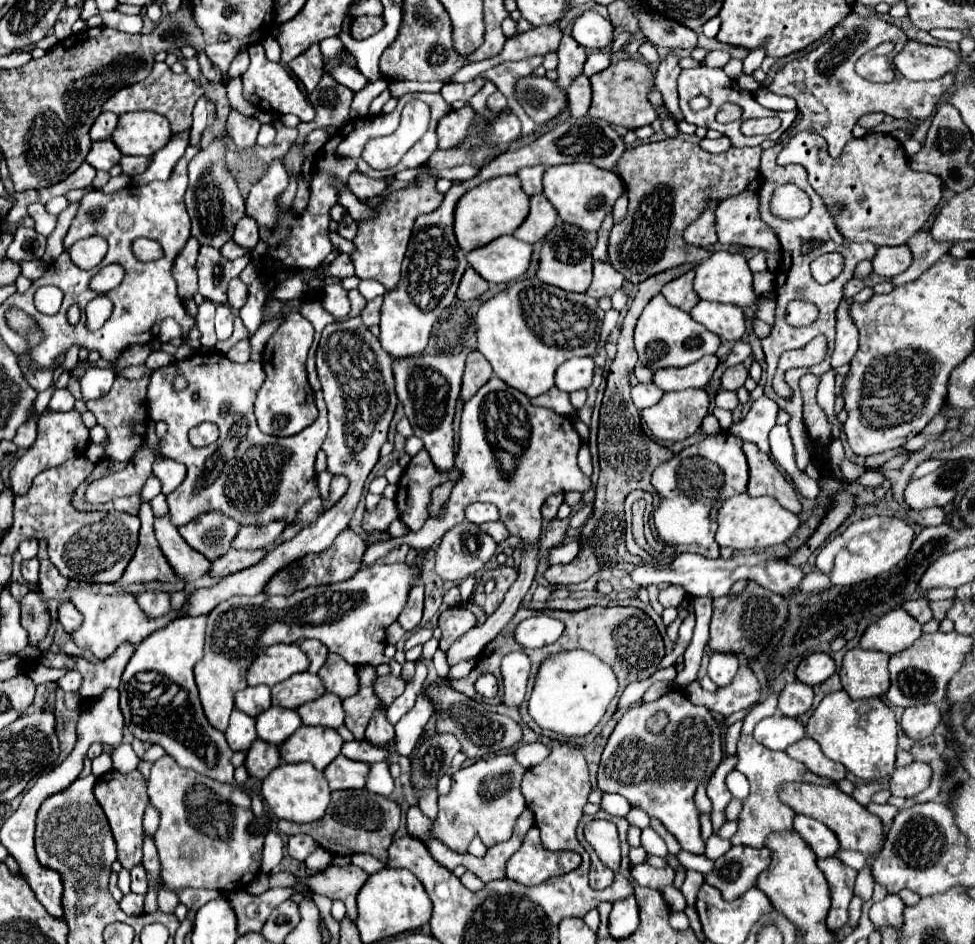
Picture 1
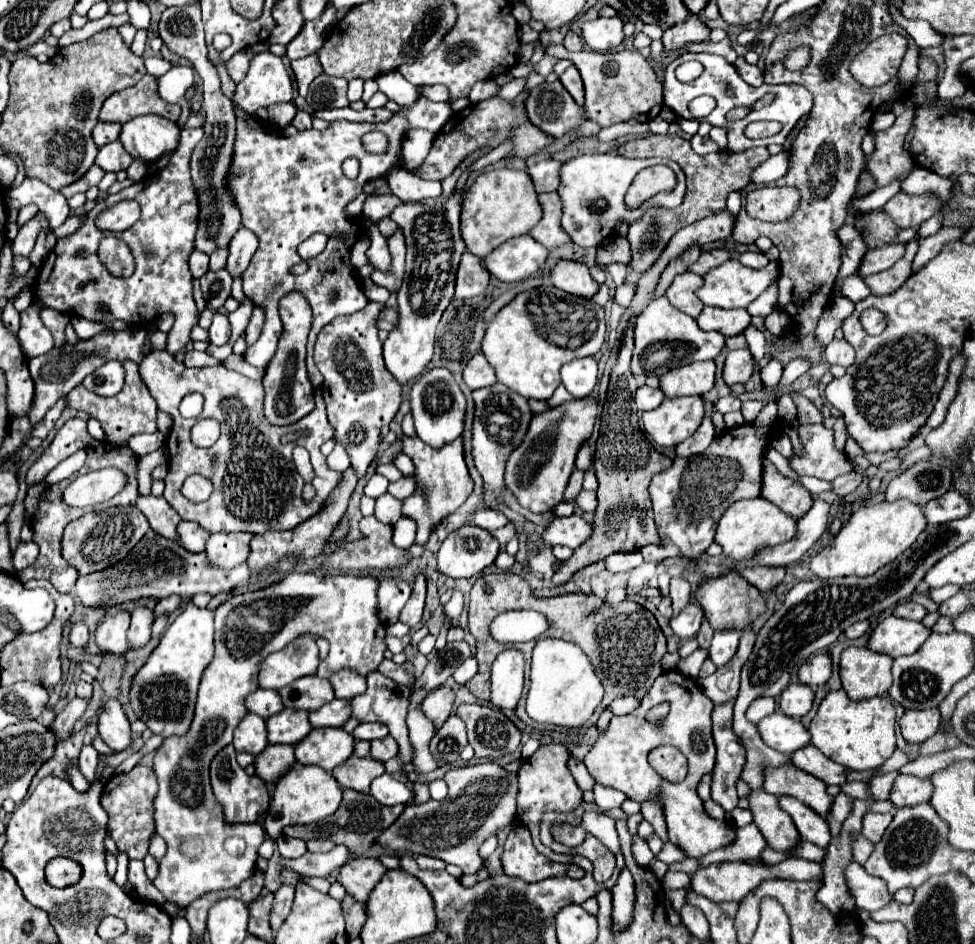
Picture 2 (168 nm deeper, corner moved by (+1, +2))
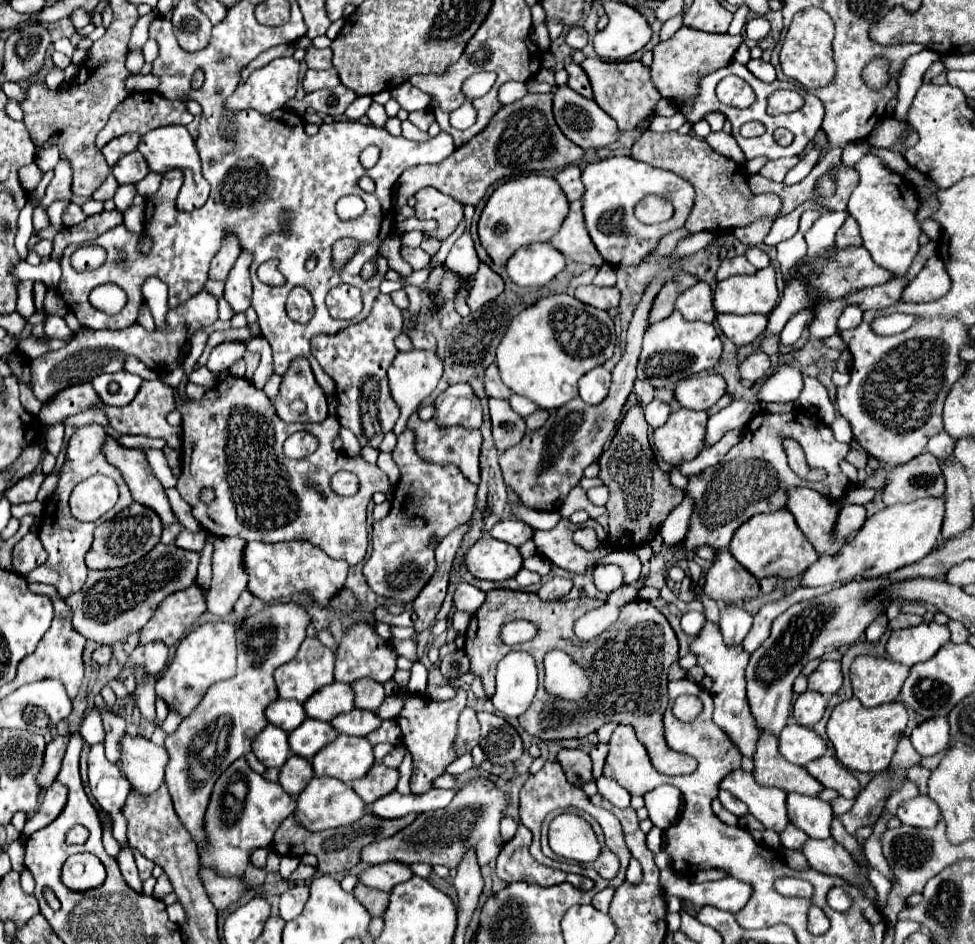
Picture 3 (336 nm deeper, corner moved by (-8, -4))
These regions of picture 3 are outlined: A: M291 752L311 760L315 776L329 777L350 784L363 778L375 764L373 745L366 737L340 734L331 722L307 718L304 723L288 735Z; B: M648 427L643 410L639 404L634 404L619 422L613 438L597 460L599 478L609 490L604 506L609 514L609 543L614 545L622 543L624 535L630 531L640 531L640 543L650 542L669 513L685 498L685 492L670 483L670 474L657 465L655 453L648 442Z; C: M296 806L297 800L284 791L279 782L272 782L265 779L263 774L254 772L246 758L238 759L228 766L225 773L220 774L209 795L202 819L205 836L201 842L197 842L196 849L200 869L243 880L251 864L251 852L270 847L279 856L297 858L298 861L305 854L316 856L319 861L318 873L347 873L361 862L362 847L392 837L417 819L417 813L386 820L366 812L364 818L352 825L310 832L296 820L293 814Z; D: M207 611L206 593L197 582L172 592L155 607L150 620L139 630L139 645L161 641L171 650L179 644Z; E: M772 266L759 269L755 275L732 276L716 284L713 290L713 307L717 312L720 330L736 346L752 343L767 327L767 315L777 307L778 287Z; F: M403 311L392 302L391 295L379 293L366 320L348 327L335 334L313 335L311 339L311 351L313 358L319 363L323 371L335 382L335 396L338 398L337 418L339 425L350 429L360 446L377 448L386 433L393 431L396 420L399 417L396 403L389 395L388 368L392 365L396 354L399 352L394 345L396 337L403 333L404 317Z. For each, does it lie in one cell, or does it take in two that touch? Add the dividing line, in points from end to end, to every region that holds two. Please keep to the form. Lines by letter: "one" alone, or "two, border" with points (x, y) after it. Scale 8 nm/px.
A: two, border (341, 734), (320, 749), (310, 759)
B: one
C: two, border (293, 814), (290, 814), (277, 827), (270, 840), (270, 846)
D: one
E: two, border (717, 314), (758, 313), (766, 316)
F: one

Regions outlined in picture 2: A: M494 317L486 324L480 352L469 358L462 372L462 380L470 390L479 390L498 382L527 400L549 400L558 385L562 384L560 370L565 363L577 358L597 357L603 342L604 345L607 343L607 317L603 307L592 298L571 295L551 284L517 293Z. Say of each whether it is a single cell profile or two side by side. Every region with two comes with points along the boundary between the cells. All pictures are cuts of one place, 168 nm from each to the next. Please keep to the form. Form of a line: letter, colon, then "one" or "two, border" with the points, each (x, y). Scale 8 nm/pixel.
A: two, border (480, 352), (494, 371), (497, 381)

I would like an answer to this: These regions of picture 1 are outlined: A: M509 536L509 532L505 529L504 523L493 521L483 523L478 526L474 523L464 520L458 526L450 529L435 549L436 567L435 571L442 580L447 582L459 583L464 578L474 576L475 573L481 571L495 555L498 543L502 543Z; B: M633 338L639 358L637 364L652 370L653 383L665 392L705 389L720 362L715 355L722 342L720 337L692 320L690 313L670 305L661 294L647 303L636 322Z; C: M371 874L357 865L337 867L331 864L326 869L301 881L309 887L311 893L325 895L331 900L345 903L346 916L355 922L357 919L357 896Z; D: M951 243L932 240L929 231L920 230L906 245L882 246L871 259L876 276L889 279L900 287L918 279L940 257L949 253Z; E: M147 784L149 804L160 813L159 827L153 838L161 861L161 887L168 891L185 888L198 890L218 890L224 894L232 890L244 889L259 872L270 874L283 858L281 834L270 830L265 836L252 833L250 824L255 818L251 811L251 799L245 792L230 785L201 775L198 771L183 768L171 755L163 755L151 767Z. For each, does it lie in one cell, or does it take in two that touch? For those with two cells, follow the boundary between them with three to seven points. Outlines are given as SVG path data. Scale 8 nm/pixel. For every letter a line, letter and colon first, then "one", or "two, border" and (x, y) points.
A: two, border (479, 528), (488, 535), (497, 544)
B: two, border (714, 354), (706, 354), (702, 358), (698, 358), (683, 367), (659, 368), (653, 372)
C: one
D: two, border (907, 243), (911, 253), (911, 262), (901, 272), (888, 278)
E: two, border (265, 836), (261, 852), (260, 870)

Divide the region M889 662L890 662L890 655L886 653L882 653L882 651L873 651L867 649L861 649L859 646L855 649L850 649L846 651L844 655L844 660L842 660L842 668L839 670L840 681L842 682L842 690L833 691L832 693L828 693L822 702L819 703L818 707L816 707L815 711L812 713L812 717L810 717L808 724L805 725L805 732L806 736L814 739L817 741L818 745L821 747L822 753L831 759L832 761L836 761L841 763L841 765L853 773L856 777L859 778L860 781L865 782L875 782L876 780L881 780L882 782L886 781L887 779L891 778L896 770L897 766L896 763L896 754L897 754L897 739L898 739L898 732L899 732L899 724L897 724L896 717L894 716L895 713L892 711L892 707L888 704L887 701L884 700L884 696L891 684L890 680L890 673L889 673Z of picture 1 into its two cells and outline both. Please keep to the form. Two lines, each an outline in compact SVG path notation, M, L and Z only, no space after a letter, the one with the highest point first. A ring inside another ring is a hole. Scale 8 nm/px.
M859 646L846 651L839 670L844 691L855 700L884 698L891 684L889 662L890 655L882 651L861 649Z
M844 688L839 691L833 691L832 693L828 693L824 699L822 699L822 702L819 703L818 707L816 707L815 711L812 713L812 717L810 717L808 724L805 725L805 732L806 736L810 737L811 739L814 739L814 741L817 741L818 745L821 747L822 753L828 757L828 759L831 759L832 761L836 761L838 763L841 763L841 765L850 771L850 773L853 773L856 777L859 778L860 781L865 782L875 782L876 780L881 780L882 782L886 781L887 779L891 778L891 776L894 773L894 770L896 770L897 766L895 766L896 763L896 754L897 754L897 739L898 739L898 732L899 732L899 724L897 724L896 717L894 716L895 713L892 711L892 707L888 704L887 701L884 700L884 698L881 697L869 697L864 700L855 700L850 698L848 696L848 693L844 691Z

